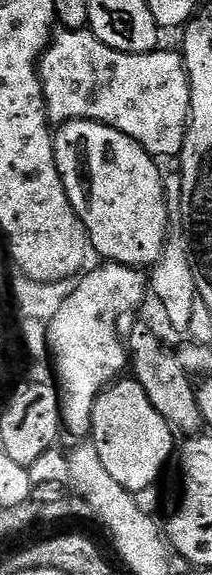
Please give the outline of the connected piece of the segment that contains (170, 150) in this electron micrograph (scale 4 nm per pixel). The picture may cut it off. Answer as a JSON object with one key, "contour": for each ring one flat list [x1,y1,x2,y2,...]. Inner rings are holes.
{"contour":[[89,29,80,31,55,30,54,38,50,40,49,45,46,47,46,52,42,55,42,60,38,63,38,76,42,79,42,88,44,89,44,97,46,98,46,114,49,115,51,124,61,125,68,121,76,121,77,119,96,121,97,123,108,125,128,137,132,137,132,141,136,141,150,155,172,154,181,156,182,146,186,140,186,128,190,125,190,79,186,75,186,63,182,60,181,54,177,50,162,50,155,49,143,55,129,55,128,53,117,51,108,45,104,45,104,41,97,39,94,36,94,32]]}

